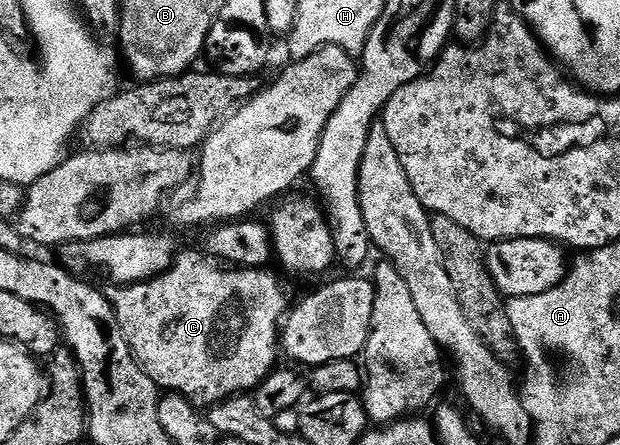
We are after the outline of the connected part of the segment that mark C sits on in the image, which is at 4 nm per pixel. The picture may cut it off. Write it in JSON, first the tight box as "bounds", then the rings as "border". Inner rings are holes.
{"bounds":[107,249,290,408],"border":[[[181,249],[166,273],[152,278],[149,282],[138,282],[134,286],[113,285],[112,290],[107,291],[107,296],[116,309],[118,324],[130,344],[132,354],[146,372],[146,376],[150,376],[150,380],[154,380],[157,388],[164,392],[180,394],[189,402],[195,402],[197,407],[211,408],[218,402],[224,402],[227,398],[244,396],[255,391],[256,387],[264,382],[273,370],[277,369],[276,350],[278,354],[278,347],[282,342],[282,323],[289,313],[290,302],[288,306],[288,290],[280,283],[281,275],[279,273],[271,274],[270,271],[271,269],[268,268],[225,268],[217,259],[207,253],[199,254],[196,250]]]}

